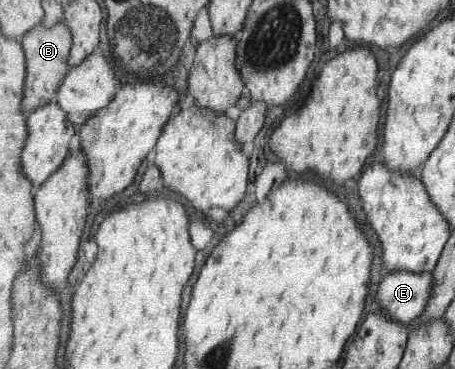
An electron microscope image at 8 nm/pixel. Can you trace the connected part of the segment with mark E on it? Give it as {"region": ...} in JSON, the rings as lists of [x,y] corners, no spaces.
{"region":[[[433,271],[385,273],[375,295],[377,309],[395,321],[412,324],[425,312],[429,299],[434,295],[436,280]]]}

